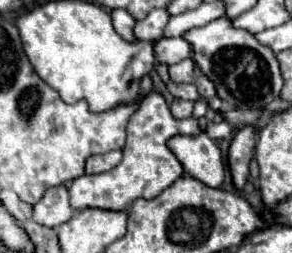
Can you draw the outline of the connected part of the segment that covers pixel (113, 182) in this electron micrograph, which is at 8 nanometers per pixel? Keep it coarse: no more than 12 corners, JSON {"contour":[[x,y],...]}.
{"contour":[[149,93],[127,125],[123,159],[77,177],[73,209],[127,211],[153,199],[183,167],[167,141],[199,135]]}

